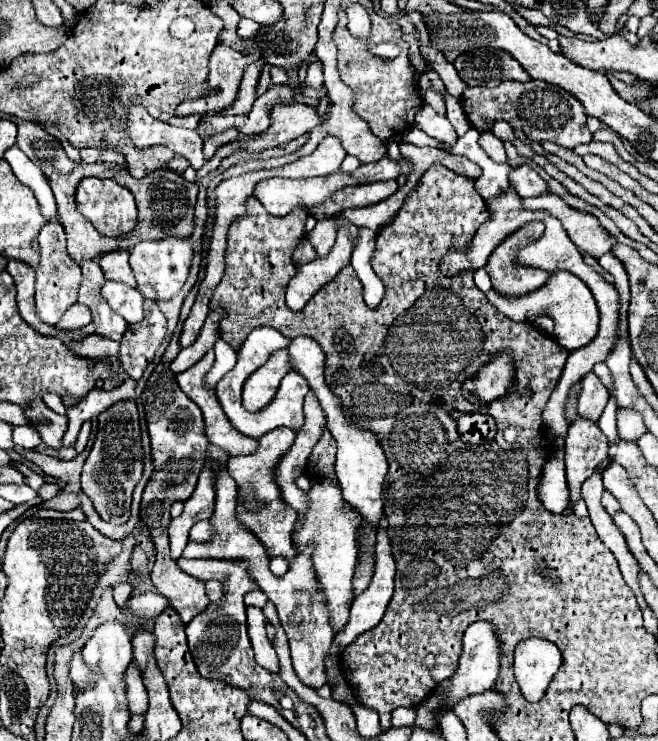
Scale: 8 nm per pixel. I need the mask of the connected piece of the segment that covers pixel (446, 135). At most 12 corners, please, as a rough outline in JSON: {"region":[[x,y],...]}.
{"region":[[428,104],[416,114],[414,126],[428,136],[456,144],[458,134],[446,116]]}

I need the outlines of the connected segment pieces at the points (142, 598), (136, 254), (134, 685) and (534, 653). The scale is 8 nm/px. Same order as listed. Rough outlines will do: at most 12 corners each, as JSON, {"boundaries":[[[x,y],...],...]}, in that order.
{"boundaries":[[[140,594],[128,600],[138,618],[158,618],[168,608],[160,594]],[[190,238],[130,250],[138,290],[170,300],[192,266]],[[126,670],[131,715],[144,715],[148,694],[140,670]],[[542,638],[516,646],[522,696],[538,702],[562,664]]]}

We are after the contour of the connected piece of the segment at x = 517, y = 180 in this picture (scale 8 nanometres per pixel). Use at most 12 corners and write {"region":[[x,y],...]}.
{"region":[[528,164],[510,170],[510,184],[522,198],[548,192]]}

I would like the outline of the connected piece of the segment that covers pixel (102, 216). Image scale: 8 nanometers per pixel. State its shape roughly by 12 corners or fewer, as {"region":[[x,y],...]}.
{"region":[[82,180],[76,210],[104,236],[136,226],[136,204],[112,180]]}

